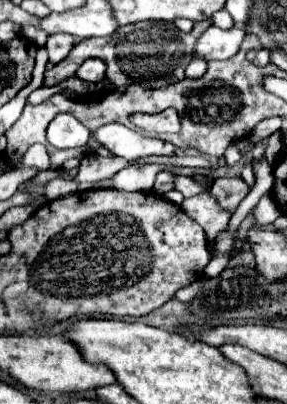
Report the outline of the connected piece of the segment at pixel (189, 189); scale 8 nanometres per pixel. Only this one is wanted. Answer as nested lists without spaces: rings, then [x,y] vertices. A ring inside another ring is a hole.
[[[178,175],[174,179],[174,189],[178,189],[184,197],[190,197],[190,195],[198,195],[202,191],[208,191],[206,185],[200,185],[196,181],[192,181],[190,177],[184,177],[184,175]]]

